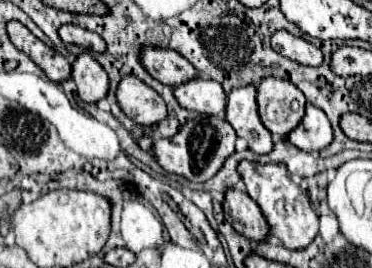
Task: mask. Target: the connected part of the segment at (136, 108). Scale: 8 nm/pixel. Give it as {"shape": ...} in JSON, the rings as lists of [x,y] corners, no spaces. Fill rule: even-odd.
{"shape":[[[126,75],[120,79],[116,99],[120,109],[138,125],[148,127],[160,123],[166,117],[164,99],[134,75]]]}

